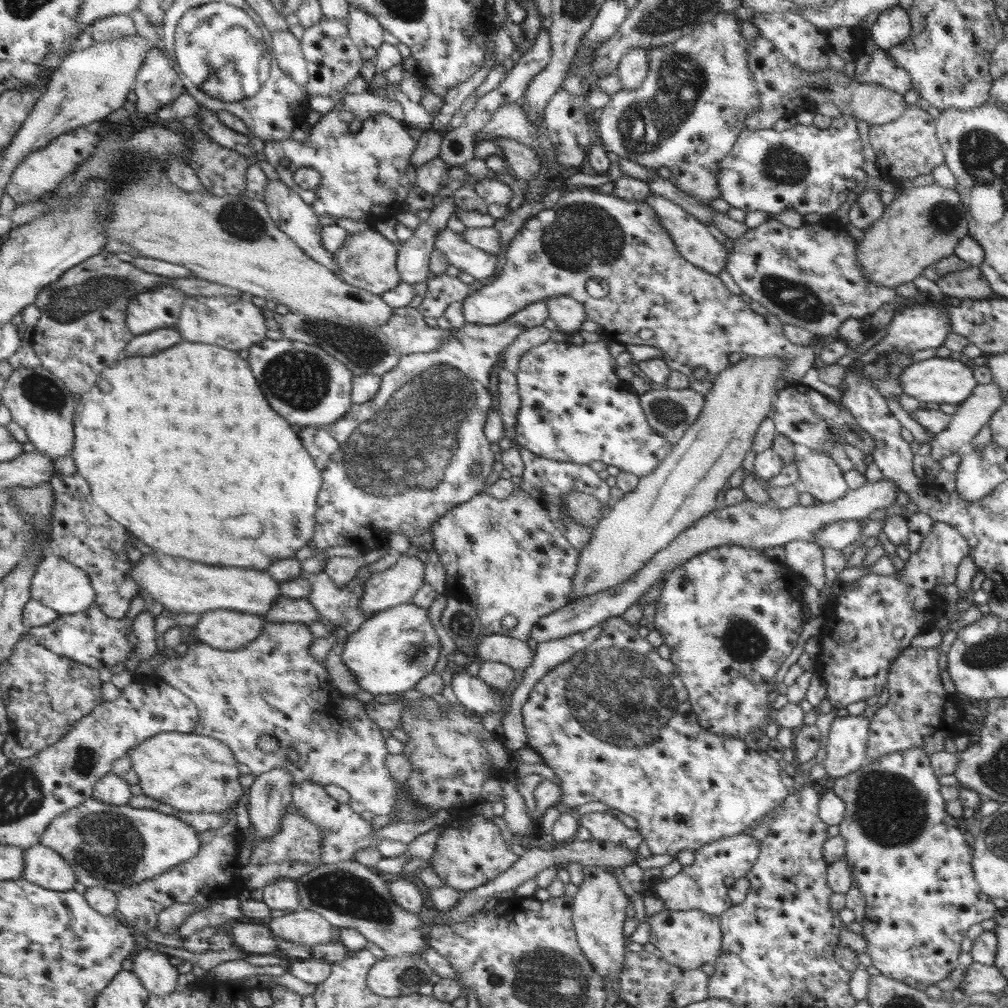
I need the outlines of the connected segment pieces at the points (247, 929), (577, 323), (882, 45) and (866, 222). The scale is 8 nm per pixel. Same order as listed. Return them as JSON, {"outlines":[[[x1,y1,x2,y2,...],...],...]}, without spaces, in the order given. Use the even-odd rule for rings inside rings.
{"outlines":[[[229,922,231,936,235,938,235,944,247,952,247,954,277,954,277,940,273,938,273,930,269,926,249,924,249,922]],[[551,298,547,300,549,304,549,312,551,312,551,320,559,326,559,330,565,336,571,336,575,332,581,332,581,326,587,322,585,318,585,306,581,302,577,302,575,298]],[[899,6,889,8,881,12,875,24,869,28,871,44,875,44,883,52,889,52,889,48,899,46,909,36,909,30,911,30,909,14]],[[869,190,857,196,857,200,849,208,849,224,855,226,855,232,869,230,875,220,881,218,885,206,879,202,879,192]]]}

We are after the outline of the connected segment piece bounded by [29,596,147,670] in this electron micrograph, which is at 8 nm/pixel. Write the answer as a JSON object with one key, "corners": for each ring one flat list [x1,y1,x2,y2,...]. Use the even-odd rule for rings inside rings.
{"corners":[[137,596,131,604,127,618,121,618,121,620,111,618,99,606,93,606,91,610,81,612,81,614,61,614,55,622,51,622,47,626,29,628,29,632,39,638,39,644,43,644,51,652,55,652,59,658,69,658,79,664,91,666,95,670,99,670,99,668,113,670,117,664,125,664,131,660,135,646,129,642,129,636,135,632,133,630,135,618,139,614,143,614,145,610,147,610,145,600,141,596]]}

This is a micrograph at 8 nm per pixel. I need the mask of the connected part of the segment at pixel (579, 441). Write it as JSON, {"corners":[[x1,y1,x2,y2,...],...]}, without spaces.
{"corners":[[601,334,599,342,585,342,583,346,549,340,547,344,533,348,519,358,521,362,515,374,519,378,523,406,519,410,517,442,521,448,527,448,545,458,575,464,589,464,591,460,599,460,607,466,619,468,621,472,643,478,651,474,651,470,655,470,667,454,671,454,673,444,649,426,637,396,629,392,629,384,615,378,615,358,609,354,609,344,611,338,607,334]]}

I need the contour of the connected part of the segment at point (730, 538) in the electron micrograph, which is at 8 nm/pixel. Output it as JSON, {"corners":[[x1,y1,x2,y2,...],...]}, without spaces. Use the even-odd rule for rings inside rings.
{"corners":[[881,478,877,482,865,482,859,488,849,488,843,498,837,498,833,502,813,502,811,506,801,506,799,502,787,510,777,510,775,502,769,498,767,502,737,502,733,506,725,506,713,512,707,512,697,520,693,526,687,530,681,530,675,540,671,540,663,550,655,552,655,556,641,568,635,570,635,574,615,586,613,590,601,592,601,594,591,594,589,598,573,598,571,604,539,622,539,626,533,632,533,640,537,644,557,640,557,638,567,638,579,632,585,632,589,628,601,626,607,618,623,616,633,604,639,602,639,598,655,588,655,584,661,584,665,574,669,574,673,568,683,566,689,558,703,554,705,550,717,548,717,546,739,546,739,548,751,548,751,550,771,550,771,548,783,548,789,542,811,542,817,544,817,534,821,528,827,528,829,524,835,522,867,522,867,516,877,512,877,510,889,510,897,498,897,492,901,488,897,486,895,480,891,478]]}

